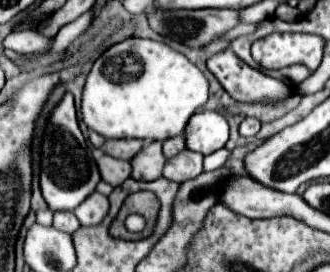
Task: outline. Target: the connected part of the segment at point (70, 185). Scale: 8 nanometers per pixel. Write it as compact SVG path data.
M65 94L65 98L59 102L59 106L53 110L51 116L51 128L45 134L43 140L43 168L41 168L41 190L45 196L45 202L53 212L57 210L75 210L85 198L89 198L97 184L101 182L101 174L97 168L97 162L93 158L93 152L87 144L87 140L81 134L73 96Z

